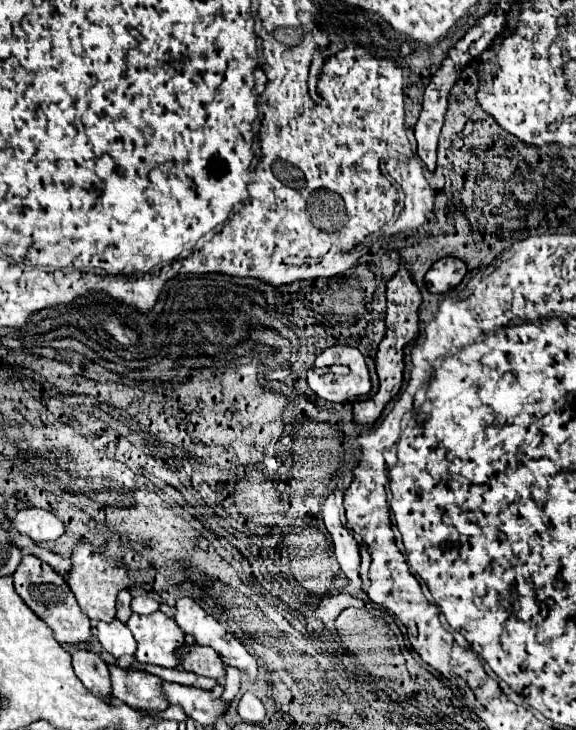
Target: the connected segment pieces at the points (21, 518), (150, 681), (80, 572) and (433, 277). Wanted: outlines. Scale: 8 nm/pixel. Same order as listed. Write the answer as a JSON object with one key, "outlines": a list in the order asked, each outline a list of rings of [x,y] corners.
{"outlines":[[[[26,508],[16,514],[12,526],[20,532],[30,536],[34,542],[48,542],[56,540],[64,534],[64,524],[50,512],[42,508]]],[[[108,664],[110,680],[112,680],[112,694],[130,704],[132,708],[142,710],[166,710],[166,698],[162,696],[162,680],[152,676],[144,670],[126,670],[118,664]]],[[[80,544],[74,548],[72,552],[72,572],[66,578],[68,586],[72,588],[82,612],[90,618],[90,620],[104,620],[104,622],[112,622],[116,616],[116,596],[122,588],[130,588],[132,580],[126,574],[124,568],[120,568],[118,564],[114,564],[112,560],[108,560],[102,550],[90,546],[90,544]]],[[[442,258],[432,264],[432,268],[426,272],[426,288],[432,294],[442,294],[452,290],[462,282],[466,274],[466,264],[460,258]]]]}

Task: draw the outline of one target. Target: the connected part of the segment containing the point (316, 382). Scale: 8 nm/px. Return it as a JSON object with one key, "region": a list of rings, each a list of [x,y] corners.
{"region":[[[332,346],[326,348],[308,370],[308,386],[328,402],[354,402],[370,392],[370,372],[364,354],[354,346]]]}

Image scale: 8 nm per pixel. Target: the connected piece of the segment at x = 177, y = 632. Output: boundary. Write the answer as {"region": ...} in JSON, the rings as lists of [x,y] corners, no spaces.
{"region":[[[154,612],[148,616],[132,614],[128,620],[128,628],[136,638],[136,662],[140,664],[156,664],[164,668],[176,668],[178,658],[176,650],[184,642],[184,632],[178,624],[164,616],[162,612]]]}

